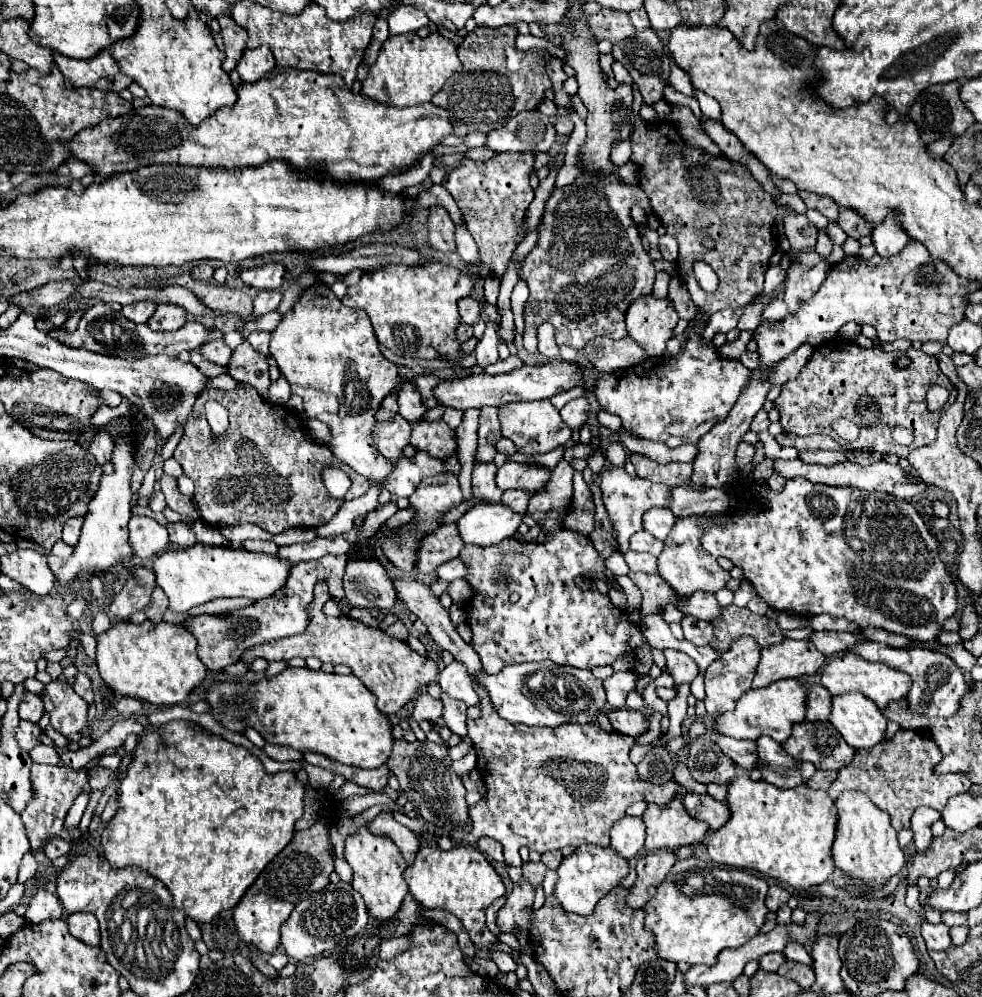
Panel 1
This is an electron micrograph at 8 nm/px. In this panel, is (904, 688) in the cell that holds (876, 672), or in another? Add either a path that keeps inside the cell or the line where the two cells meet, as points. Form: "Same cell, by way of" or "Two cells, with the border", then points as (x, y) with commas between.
Same cell, by way of (896, 692)

